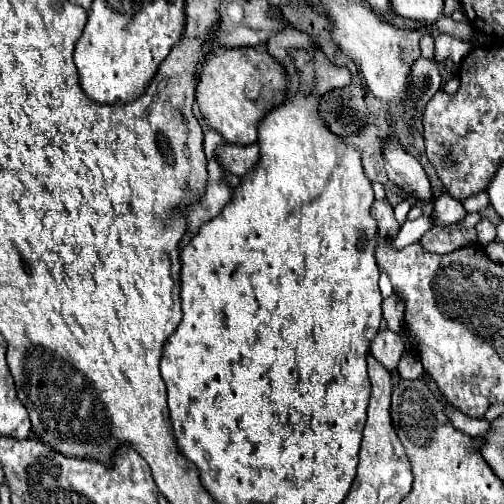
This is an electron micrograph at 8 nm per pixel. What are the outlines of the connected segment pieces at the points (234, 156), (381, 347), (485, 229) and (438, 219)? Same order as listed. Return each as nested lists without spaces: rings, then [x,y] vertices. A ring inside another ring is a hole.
[[[225,145],[217,149],[217,157],[221,161],[221,165],[233,173],[233,175],[247,175],[255,169],[255,165],[259,163],[259,145]]]
[[[383,329],[373,339],[369,351],[389,373],[395,373],[397,365],[399,365],[399,359],[405,353],[405,343],[403,343],[401,335],[393,333],[389,329]]]
[[[483,217],[475,229],[477,229],[477,235],[479,235],[479,243],[481,245],[495,241],[495,225],[487,217]]]
[[[445,191],[441,197],[437,197],[433,207],[435,209],[433,209],[431,217],[433,217],[435,225],[451,225],[451,223],[461,221],[467,215],[461,201],[457,201],[449,191]]]

